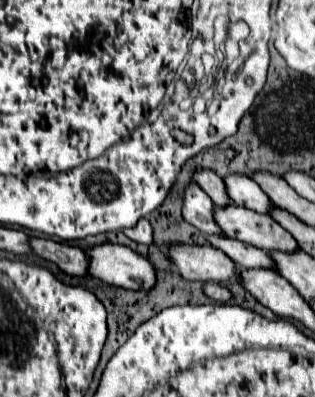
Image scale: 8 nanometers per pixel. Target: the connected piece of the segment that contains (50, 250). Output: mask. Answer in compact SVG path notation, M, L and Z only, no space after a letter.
M29 238L29 246L35 256L55 262L65 274L71 274L71 276L87 274L87 256L81 248L59 244L49 238Z

